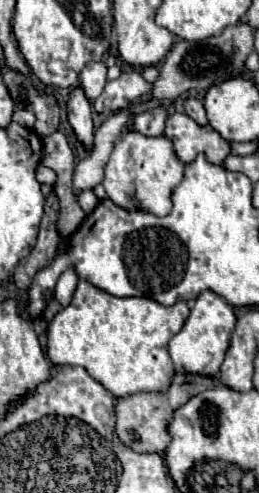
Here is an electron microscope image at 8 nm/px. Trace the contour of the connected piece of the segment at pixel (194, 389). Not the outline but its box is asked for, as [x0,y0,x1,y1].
[114,374,214,452]

